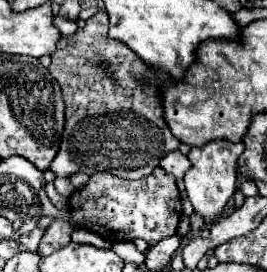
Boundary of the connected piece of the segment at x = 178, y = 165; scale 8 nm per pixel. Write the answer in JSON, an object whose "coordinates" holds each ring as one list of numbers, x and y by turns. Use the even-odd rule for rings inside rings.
{"coordinates":[[176,150,176,152,170,152,166,158,162,158,160,166,164,168,166,174,172,174,176,180,182,180,184,174,186,174,186,170,188,170,192,164,190,164,190,160,188,160,184,154,180,154,180,152]]}

